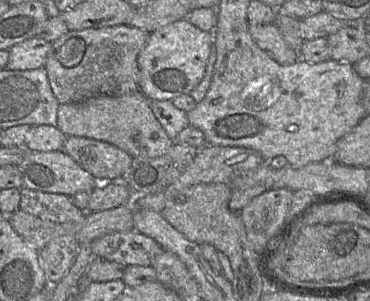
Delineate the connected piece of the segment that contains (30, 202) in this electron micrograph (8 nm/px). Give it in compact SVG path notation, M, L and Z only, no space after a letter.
M25 187L20 189L19 209L55 223L83 224L86 217L86 212L74 206L66 195L45 193Z

